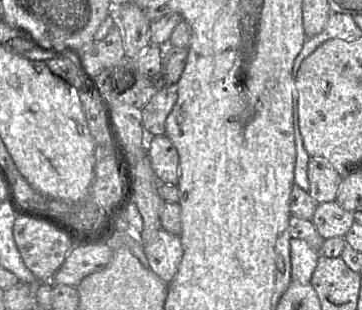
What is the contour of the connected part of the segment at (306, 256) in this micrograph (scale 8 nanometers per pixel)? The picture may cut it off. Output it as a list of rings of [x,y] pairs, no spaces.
[[[291,237],[291,280],[302,285],[310,284],[320,254],[321,251],[312,249],[306,241]]]

